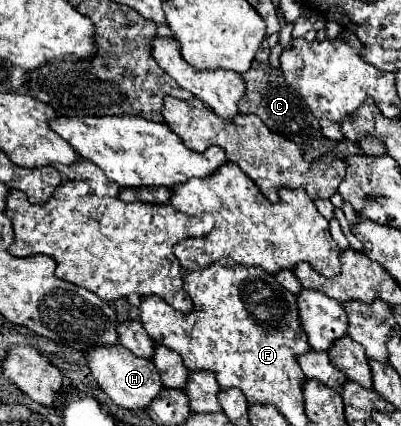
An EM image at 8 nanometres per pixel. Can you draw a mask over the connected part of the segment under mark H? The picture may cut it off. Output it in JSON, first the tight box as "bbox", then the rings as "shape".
{"bbox":[85,344,163,410],"shape":[[[121,344],[93,346],[85,352],[85,358],[87,358],[87,366],[89,366],[93,378],[97,380],[99,388],[121,408],[143,410],[163,388],[155,364],[151,364],[151,360],[147,360],[147,358],[133,356]]]}

